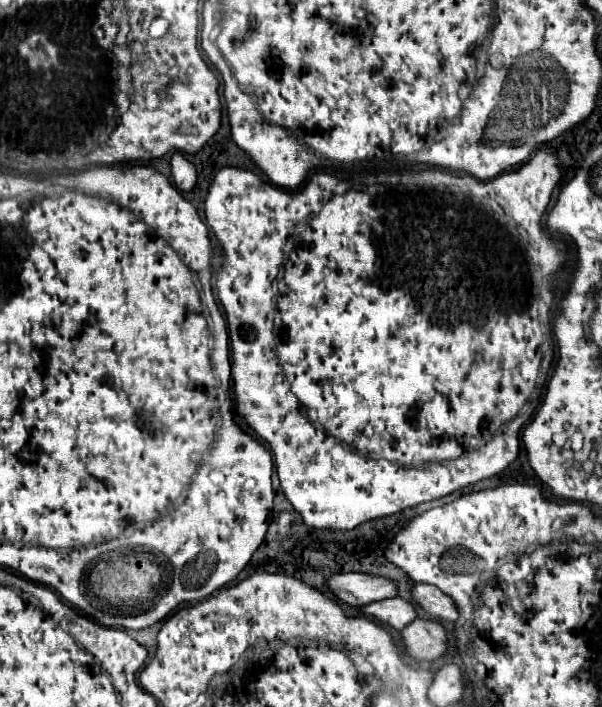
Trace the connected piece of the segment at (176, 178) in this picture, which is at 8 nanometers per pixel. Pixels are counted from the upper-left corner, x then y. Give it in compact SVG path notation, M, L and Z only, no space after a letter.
M175 152L171 156L171 168L173 168L173 182L179 190L183 192L189 192L193 186L195 186L195 180L197 180L197 170L195 166L179 152Z

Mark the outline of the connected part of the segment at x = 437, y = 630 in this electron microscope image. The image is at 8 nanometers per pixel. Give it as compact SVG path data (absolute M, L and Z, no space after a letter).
M413 620L401 632L407 652L415 660L435 660L447 652L447 630L435 620Z

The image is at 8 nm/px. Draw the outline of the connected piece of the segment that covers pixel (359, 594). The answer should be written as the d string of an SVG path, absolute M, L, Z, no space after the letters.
M335 574L331 576L329 586L341 602L351 606L367 606L375 600L399 594L395 580L375 574Z

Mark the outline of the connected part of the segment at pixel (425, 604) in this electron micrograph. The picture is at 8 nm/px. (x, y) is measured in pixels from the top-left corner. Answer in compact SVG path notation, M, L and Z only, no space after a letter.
M417 584L413 588L413 596L417 600L417 604L427 610L427 614L435 620L449 620L449 622L457 622L459 618L459 608L457 604L451 600L451 596L447 596L445 592L441 592L439 588L431 586L431 584Z

